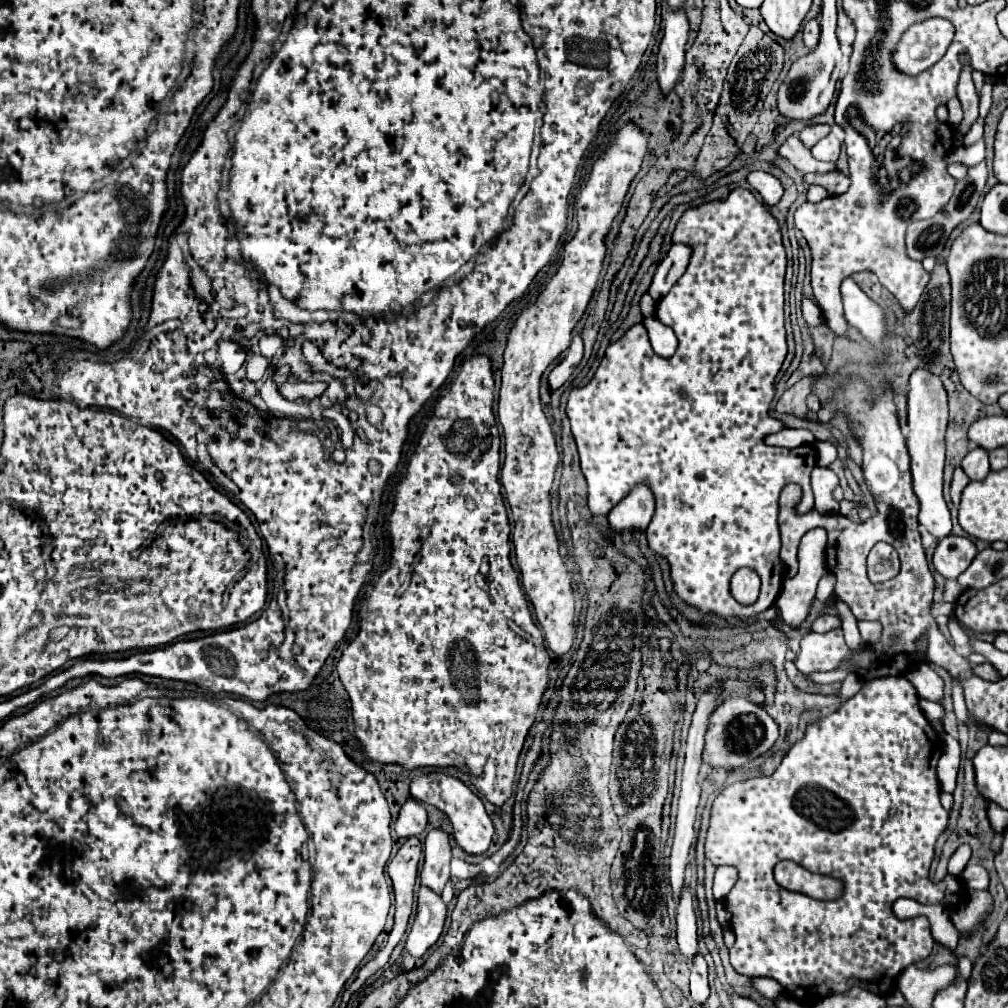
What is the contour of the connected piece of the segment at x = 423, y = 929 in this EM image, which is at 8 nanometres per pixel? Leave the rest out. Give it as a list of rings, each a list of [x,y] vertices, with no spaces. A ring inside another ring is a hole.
[[[422,886],[418,892],[416,918],[406,940],[406,950],[414,958],[420,958],[440,938],[444,930],[444,920],[446,920],[446,904],[442,896]]]

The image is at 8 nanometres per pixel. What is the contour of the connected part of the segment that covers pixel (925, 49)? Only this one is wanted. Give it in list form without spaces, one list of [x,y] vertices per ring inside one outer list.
[[[930,18],[910,26],[894,50],[896,68],[906,74],[920,74],[930,68],[954,38],[954,26],[942,18]]]

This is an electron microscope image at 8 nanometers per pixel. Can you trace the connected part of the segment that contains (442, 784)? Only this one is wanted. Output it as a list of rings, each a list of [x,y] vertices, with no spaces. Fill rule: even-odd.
[[[428,772],[410,782],[410,794],[422,804],[436,806],[450,818],[450,822],[454,826],[454,840],[468,854],[484,854],[488,850],[488,846],[492,844],[492,836],[494,836],[492,820],[490,820],[482,800],[462,780],[448,776],[444,772]]]

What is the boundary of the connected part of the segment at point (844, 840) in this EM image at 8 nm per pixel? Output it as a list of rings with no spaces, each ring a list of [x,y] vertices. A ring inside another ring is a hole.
[[[901,674],[898,676],[889,676],[866,680],[862,684],[862,690],[858,694],[854,694],[852,698],[848,698],[836,712],[828,714],[828,716],[820,716],[818,720],[810,722],[804,738],[798,740],[788,754],[784,756],[782,764],[778,766],[778,770],[770,776],[770,778],[752,778],[752,780],[744,780],[744,782],[736,782],[728,788],[724,788],[710,810],[710,826],[706,832],[706,846],[704,846],[704,856],[706,860],[710,860],[716,868],[718,866],[734,866],[738,870],[738,880],[734,884],[734,888],[728,892],[724,906],[726,910],[732,914],[730,920],[730,928],[736,934],[736,944],[734,948],[730,948],[730,964],[734,966],[734,970],[738,974],[744,976],[770,976],[776,982],[782,984],[786,996],[794,996],[800,994],[800,1002],[802,1004],[810,1004],[810,1002],[818,1002],[826,996],[832,994],[842,994],[848,992],[850,988],[858,986],[864,988],[868,992],[874,992],[878,996],[888,996],[898,980],[898,974],[902,974],[908,966],[922,962],[930,956],[932,948],[934,948],[934,938],[930,932],[930,924],[926,920],[926,916],[916,916],[910,920],[898,920],[892,912],[892,904],[896,898],[914,898],[920,904],[942,904],[942,906],[950,906],[956,898],[960,898],[960,904],[968,900],[968,892],[966,886],[952,874],[948,874],[940,884],[930,882],[928,878],[928,868],[932,864],[934,858],[934,844],[938,840],[938,836],[942,836],[942,832],[948,826],[948,814],[940,804],[940,784],[937,778],[937,762],[941,756],[940,736],[936,732],[932,732],[924,712],[918,706],[918,694],[916,688],[906,680]],[[780,860],[794,860],[798,864],[802,864],[806,870],[810,872],[818,872],[818,874],[830,874],[838,880],[844,882],[844,896],[832,902],[824,902],[824,900],[814,900],[802,892],[790,892],[784,890],[776,880],[774,880],[774,866]]]

